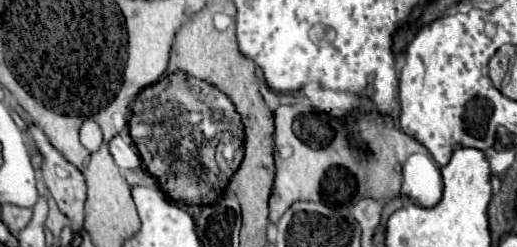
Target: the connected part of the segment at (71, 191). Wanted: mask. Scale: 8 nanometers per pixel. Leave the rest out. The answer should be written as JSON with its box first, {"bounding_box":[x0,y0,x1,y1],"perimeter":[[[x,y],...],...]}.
{"bounding_box":[28,123,86,231],"perimeter":[[[28,123],[28,133],[32,135],[34,145],[42,155],[42,177],[48,191],[56,199],[60,211],[68,215],[72,229],[80,231],[86,201],[86,183],[82,173],[50,145],[42,129],[38,129],[34,123]]]}

